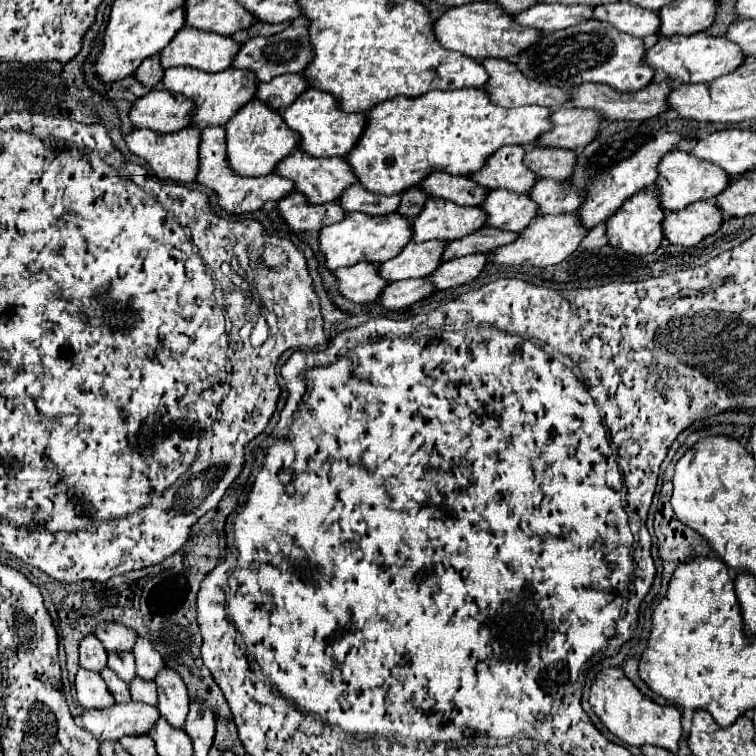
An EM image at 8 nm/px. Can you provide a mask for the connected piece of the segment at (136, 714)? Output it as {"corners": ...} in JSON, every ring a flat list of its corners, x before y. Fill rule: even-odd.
{"corners":[[130,700,126,704,112,704,110,708,102,710,84,710,80,718,84,730,102,742,120,740,122,736,148,734,160,718,160,712,156,706]]}

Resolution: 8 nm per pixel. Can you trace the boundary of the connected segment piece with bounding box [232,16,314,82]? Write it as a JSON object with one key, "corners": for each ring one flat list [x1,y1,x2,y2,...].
{"corners":[[300,16,280,34,268,38,250,38,246,44,242,44,232,66,252,70,260,82,268,82,280,74,298,74,302,68,306,68,306,64,310,64,310,56,314,56,314,52,310,52,310,36,306,36,306,20]]}

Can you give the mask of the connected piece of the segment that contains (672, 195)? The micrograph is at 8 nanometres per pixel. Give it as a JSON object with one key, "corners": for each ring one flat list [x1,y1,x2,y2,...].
{"corners":[[682,150,668,152,658,166,658,174,660,176,656,180,656,188,660,190,662,208,668,212,682,210,700,200,716,198,730,184,730,178,726,176,726,172,722,172,722,168,718,168,716,164,710,164,706,160,700,160,690,152,682,152]]}

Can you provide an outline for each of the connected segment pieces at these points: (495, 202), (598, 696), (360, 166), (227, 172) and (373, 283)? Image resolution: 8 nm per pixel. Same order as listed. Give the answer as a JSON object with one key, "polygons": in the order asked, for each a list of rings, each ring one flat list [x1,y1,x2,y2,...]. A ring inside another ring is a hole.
{"polygons":[[[492,190,484,200,482,208,488,214,488,226,522,232,534,216,538,216,538,206,530,200,528,194,518,194,510,190]],[[620,666,606,668,600,674,596,674,592,686,590,686,590,706,594,708,596,716,604,722,604,726,618,736,622,742,630,746,660,746,670,752,678,752,678,740,682,736,680,728,680,712,676,706,660,706,646,698,624,674]],[[462,88,462,90,432,90,418,98,392,98,370,112,368,126,354,146,354,150,346,156,354,174,360,178,360,184,376,194,402,194,406,188,418,186,428,172,442,170,448,174,474,174,478,172,486,160,506,144,532,146,536,140,554,128,550,120,550,110,544,106,522,106,522,108,502,108,492,104,488,92,484,88]],[[210,126,202,130,202,144,200,144,200,172,198,172,198,184,214,190,218,196,218,204,230,212,230,214,250,214,254,210,264,208,268,202,278,202,286,194,294,190,294,182,288,178,282,178,278,174,268,174,260,178,244,178,232,172,228,166,226,156,226,130,222,126]],[[354,264,348,268,338,268,334,270,334,276,338,278,342,296,360,304,374,302,386,288,386,280,378,276,376,264]]]}

